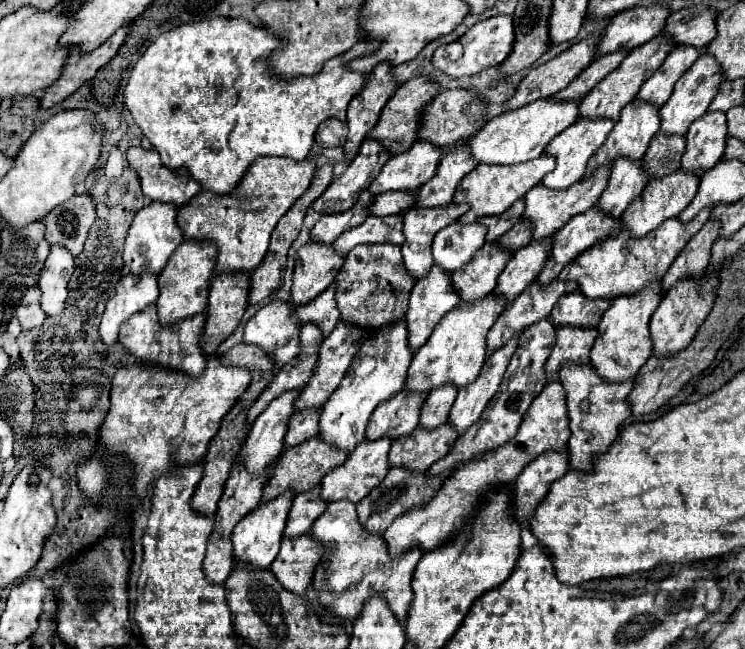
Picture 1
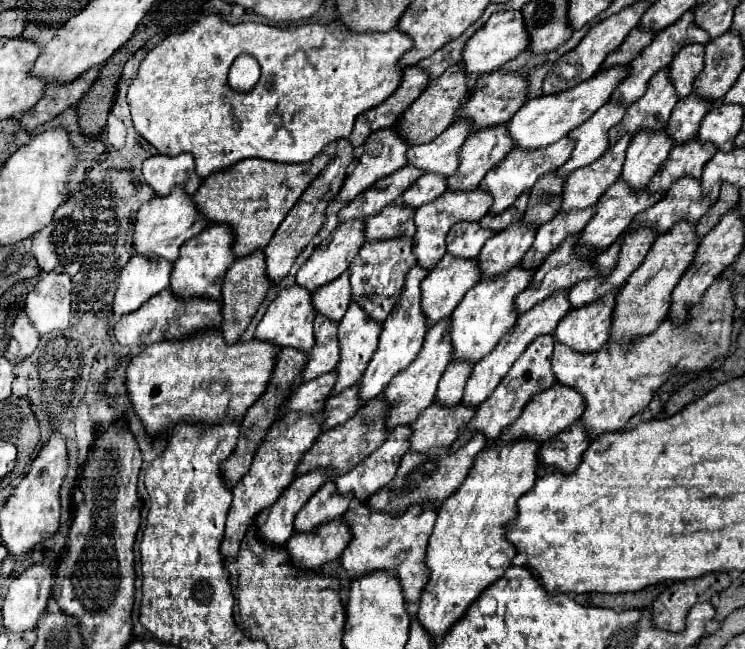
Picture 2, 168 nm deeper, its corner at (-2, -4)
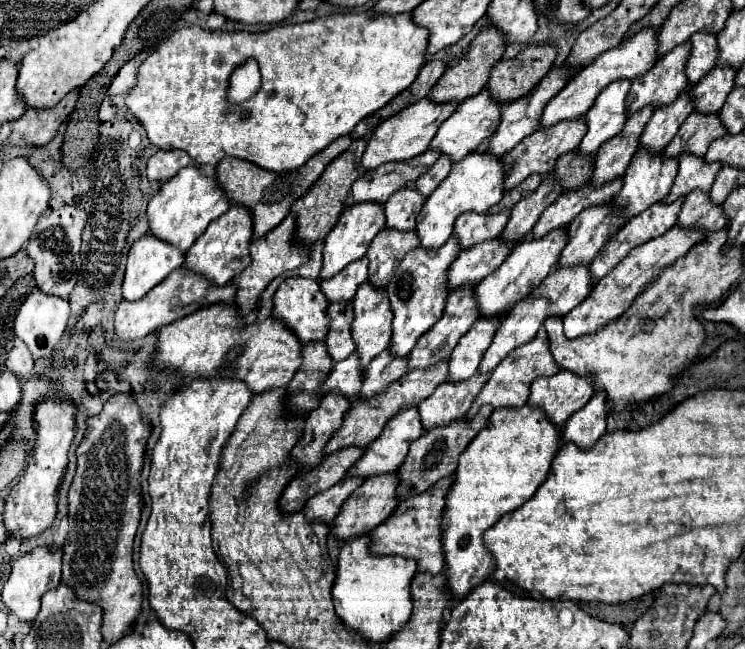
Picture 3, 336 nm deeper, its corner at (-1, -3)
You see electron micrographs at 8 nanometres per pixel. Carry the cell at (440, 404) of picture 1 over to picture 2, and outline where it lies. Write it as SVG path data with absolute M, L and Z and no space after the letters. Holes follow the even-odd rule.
M464 361L448 363L448 367L438 383L436 403L446 405L446 407L460 403L470 373L472 373L472 363L464 363Z

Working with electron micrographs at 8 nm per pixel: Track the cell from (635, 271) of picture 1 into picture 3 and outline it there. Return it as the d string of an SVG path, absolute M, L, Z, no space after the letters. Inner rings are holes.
M683 154L683 158L679 158L679 174L673 182L671 194L665 198L665 204L671 204L671 202L687 196L691 190L701 190L707 194L715 182L715 176L719 170L721 170L719 162L707 164L703 158Z

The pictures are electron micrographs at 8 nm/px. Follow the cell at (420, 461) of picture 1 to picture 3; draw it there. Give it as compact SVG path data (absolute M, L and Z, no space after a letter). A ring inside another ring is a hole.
M475 374L459 384L449 384L449 382L439 384L435 394L431 394L425 402L417 406L421 414L423 430L429 432L437 426L449 426L451 422L465 418L467 410L471 408L473 400L481 392L487 378L489 376Z

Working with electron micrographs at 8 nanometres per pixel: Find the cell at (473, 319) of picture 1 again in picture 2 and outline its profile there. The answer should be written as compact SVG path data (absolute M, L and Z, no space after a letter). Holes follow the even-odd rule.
M522 265L512 267L510 271L498 275L496 279L482 279L476 283L460 301L460 305L452 313L450 323L450 335L454 345L454 359L466 359L476 363L484 355L488 355L496 343L502 339L502 335L516 323L516 297L528 289L528 283L532 281L534 269L524 269Z

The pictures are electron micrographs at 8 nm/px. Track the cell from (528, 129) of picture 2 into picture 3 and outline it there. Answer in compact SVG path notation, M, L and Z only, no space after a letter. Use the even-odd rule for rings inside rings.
M657 30L637 32L625 44L603 52L589 66L585 66L571 82L567 82L567 86L545 104L539 128L551 128L551 126L555 126L555 124L559 124L563 120L581 118L593 106L595 98L601 94L603 88L607 88L615 80L623 80L623 78L633 80L633 78L643 76L643 72L649 72L653 68L655 60L657 60Z

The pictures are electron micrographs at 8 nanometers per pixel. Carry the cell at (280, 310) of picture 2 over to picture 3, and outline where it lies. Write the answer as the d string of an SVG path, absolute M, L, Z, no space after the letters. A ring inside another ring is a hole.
M295 276L295 278L285 278L275 296L273 296L273 310L271 310L271 318L275 320L281 320L283 324L289 326L289 330L293 334L297 334L299 342L307 344L307 342L317 342L317 340L323 340L327 336L327 328L329 328L329 322L327 322L327 298L321 294L319 290L319 284L315 280L309 280L309 278L301 278L301 276Z

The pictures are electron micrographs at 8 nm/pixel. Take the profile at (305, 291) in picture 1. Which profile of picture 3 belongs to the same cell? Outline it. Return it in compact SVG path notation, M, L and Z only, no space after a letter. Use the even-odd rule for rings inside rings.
M367 202L367 204L353 204L349 206L339 222L335 224L335 228L327 234L325 238L325 248L323 248L323 266L319 272L317 282L323 282L327 278L331 278L333 274L341 272L347 264L359 260L365 256L367 246L371 244L371 240L375 238L375 234L379 230L385 228L385 214L383 214L383 204L375 204L375 202Z

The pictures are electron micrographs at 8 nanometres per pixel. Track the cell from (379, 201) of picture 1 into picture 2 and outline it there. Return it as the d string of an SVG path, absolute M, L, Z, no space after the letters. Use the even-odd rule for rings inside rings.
M424 173L404 195L402 203L410 207L420 207L424 203L430 203L438 199L448 187L448 177L446 175L436 175L436 173Z

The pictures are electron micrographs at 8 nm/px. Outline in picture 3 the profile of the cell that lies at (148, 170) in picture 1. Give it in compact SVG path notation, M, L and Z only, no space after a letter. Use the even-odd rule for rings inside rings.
M159 150L147 162L147 178L151 182L167 182L185 166L195 166L195 162L189 158L187 152Z

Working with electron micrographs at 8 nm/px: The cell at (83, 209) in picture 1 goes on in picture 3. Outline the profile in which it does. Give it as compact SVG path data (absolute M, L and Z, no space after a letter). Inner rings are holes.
M63 206L59 210L51 210L37 222L35 232L29 238L25 250L29 258L35 262L33 276L37 280L39 290L61 298L69 298L81 268L79 248L81 248L81 232L85 222L87 222L87 214L83 212L83 208L75 208L75 206Z

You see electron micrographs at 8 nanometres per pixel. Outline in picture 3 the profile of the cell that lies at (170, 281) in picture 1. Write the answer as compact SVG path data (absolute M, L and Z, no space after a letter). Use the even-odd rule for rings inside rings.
M231 206L225 214L221 214L217 220L213 220L207 230L193 242L193 246L185 252L183 270L197 272L205 276L207 280L215 282L217 286L227 284L235 274L243 270L243 266L249 264L249 242L253 234L253 222L251 214L243 206Z

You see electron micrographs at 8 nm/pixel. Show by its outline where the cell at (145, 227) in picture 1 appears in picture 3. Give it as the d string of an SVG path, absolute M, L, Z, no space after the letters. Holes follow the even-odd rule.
M187 166L187 168L179 170L177 176L167 180L161 186L161 190L149 200L149 204L147 204L149 232L155 238L185 252L205 232L209 222L213 222L223 212L227 212L229 206L231 204L229 204L225 192L217 186L215 176L205 176L197 168Z

